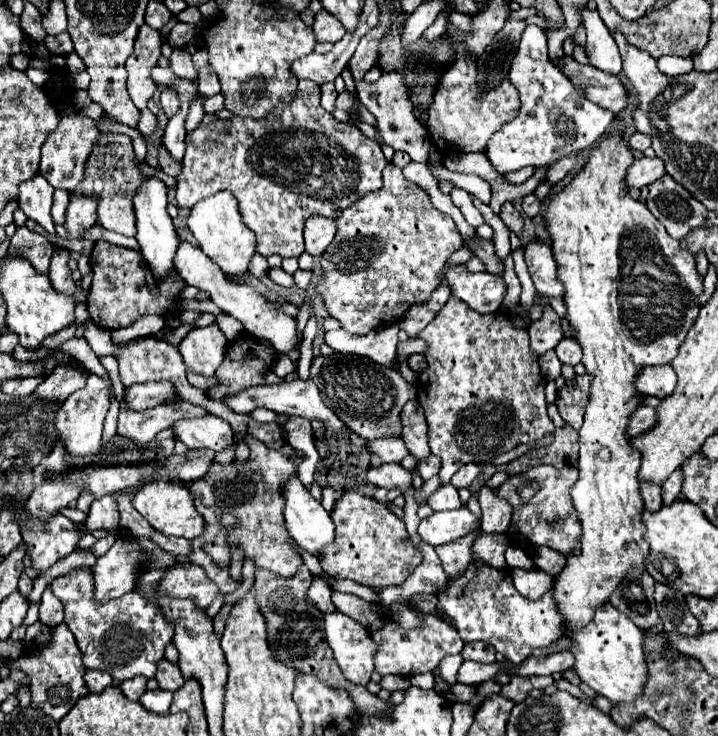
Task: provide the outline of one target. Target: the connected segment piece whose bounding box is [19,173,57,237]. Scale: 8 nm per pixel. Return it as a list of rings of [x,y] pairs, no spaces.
[[[37,173],[33,179],[19,185],[19,209],[33,221],[37,221],[49,235],[57,237],[55,223],[51,217],[53,187]]]

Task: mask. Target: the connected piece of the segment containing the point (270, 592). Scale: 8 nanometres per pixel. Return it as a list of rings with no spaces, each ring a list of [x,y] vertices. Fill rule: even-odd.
[[[299,567],[295,577],[291,579],[279,579],[277,575],[271,575],[271,571],[255,571],[255,597],[267,621],[267,643],[275,659],[291,667],[295,673],[313,675],[333,689],[345,689],[355,709],[365,717],[383,717],[383,711],[391,711],[391,703],[379,699],[377,695],[371,695],[363,685],[355,685],[343,677],[325,637],[323,613],[307,603],[307,589],[311,585],[311,579],[313,575],[307,567]]]

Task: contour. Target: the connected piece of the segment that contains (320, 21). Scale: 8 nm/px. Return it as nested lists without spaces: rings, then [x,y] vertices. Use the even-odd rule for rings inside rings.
[[[319,11],[315,15],[313,31],[315,31],[315,39],[317,41],[331,41],[331,43],[337,43],[345,35],[343,25],[327,11]]]

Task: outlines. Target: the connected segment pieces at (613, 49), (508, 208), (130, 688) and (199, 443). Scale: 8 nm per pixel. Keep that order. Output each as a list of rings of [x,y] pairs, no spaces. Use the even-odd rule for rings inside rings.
[[[583,5],[583,7],[579,7],[579,15],[581,15],[583,27],[587,29],[585,51],[591,59],[591,65],[595,65],[597,69],[611,73],[611,75],[621,73],[621,55],[619,55],[617,43],[611,37],[609,29],[605,27],[599,13],[595,9],[589,9],[587,5]]]
[[[507,201],[503,207],[501,207],[501,213],[499,213],[499,217],[503,219],[503,223],[513,231],[513,233],[523,233],[523,219],[521,219],[521,215],[519,215],[519,211]]]
[[[135,677],[135,679],[127,679],[127,681],[123,681],[123,683],[121,683],[121,691],[125,693],[125,697],[127,697],[129,701],[137,701],[137,699],[143,695],[145,685],[147,685],[147,679],[143,679],[143,677]]]
[[[211,413],[195,419],[179,419],[173,423],[175,437],[187,445],[187,449],[213,449],[221,451],[233,443],[231,425]]]

